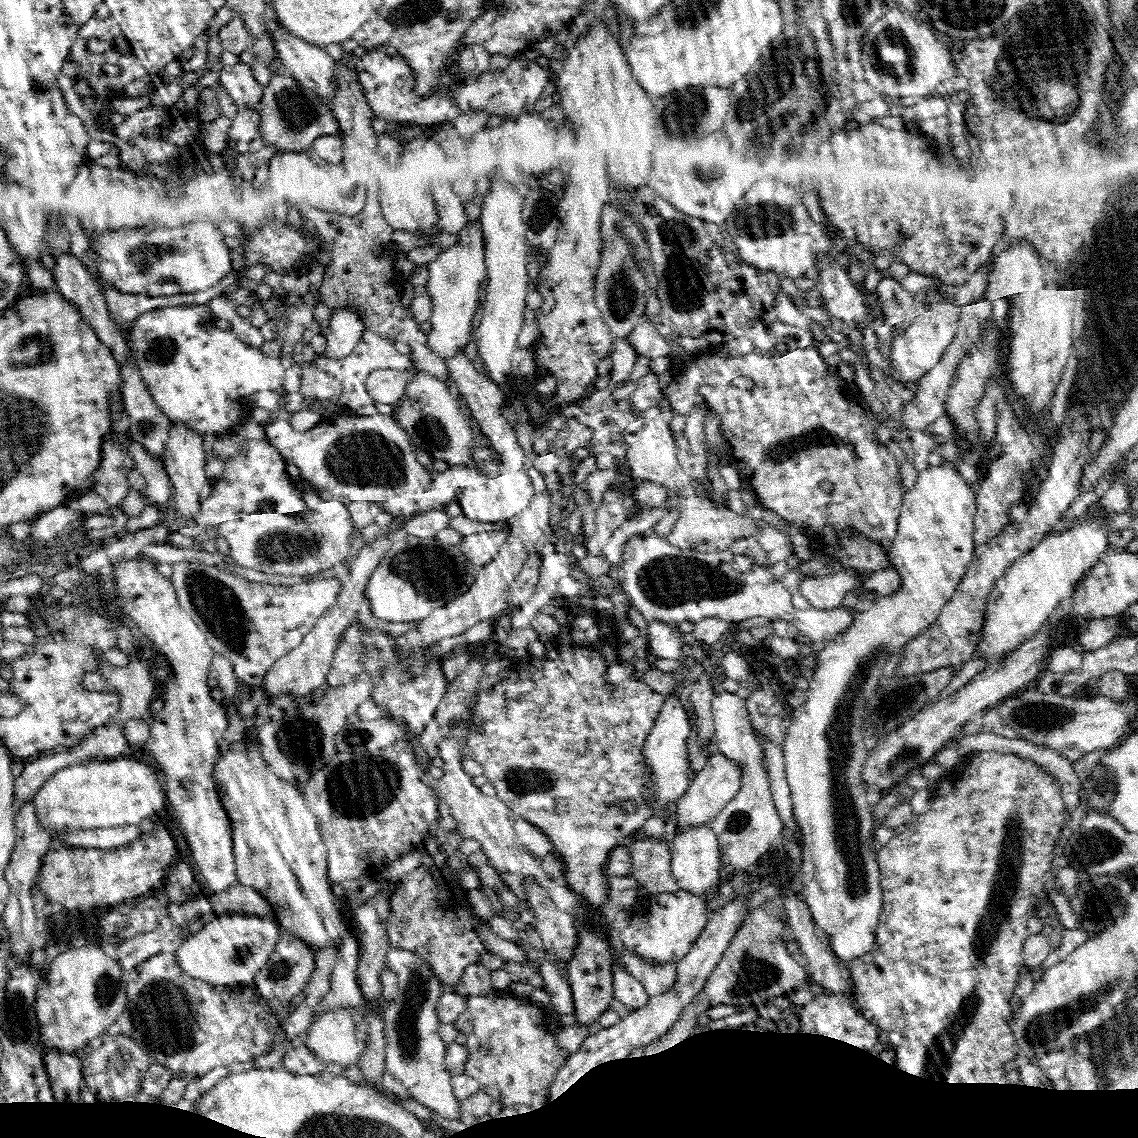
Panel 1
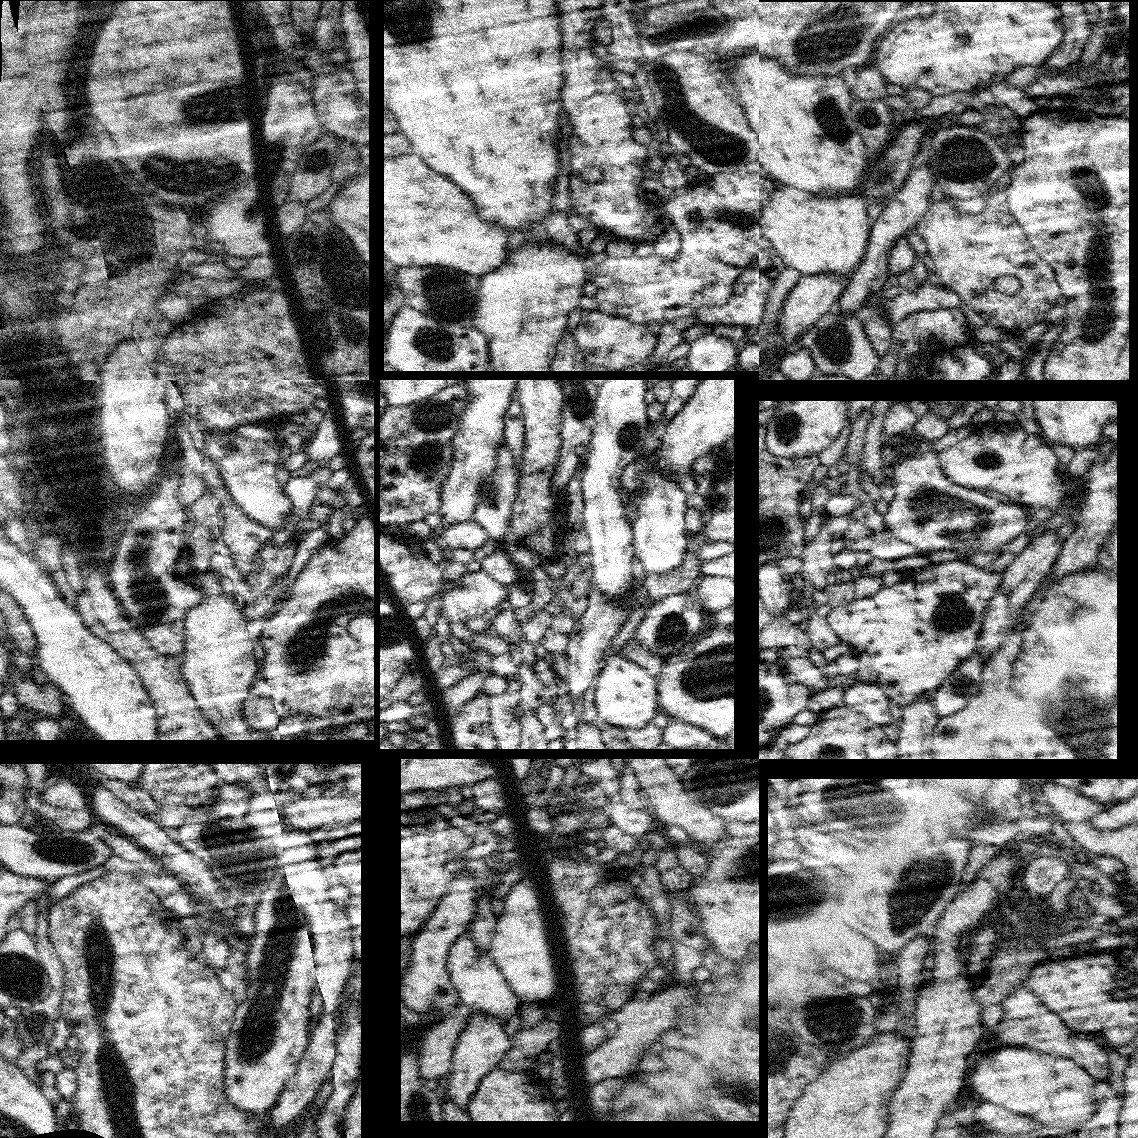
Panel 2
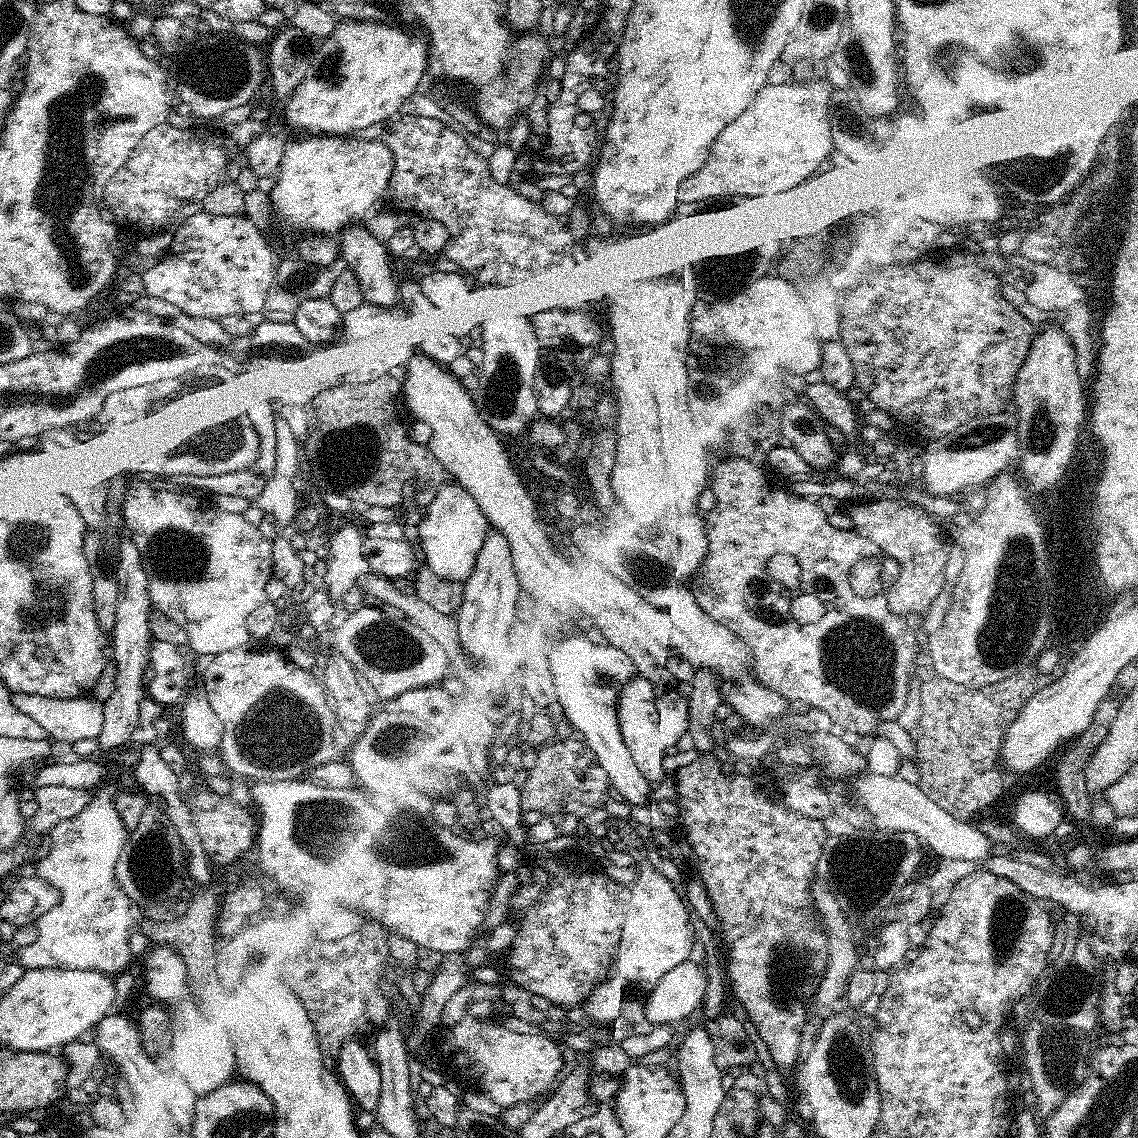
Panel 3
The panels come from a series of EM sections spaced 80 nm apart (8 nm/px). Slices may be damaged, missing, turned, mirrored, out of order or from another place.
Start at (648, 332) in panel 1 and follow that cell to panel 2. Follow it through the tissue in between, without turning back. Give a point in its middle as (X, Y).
(466, 535)

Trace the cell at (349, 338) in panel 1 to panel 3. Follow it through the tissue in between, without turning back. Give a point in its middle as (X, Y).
(345, 564)

